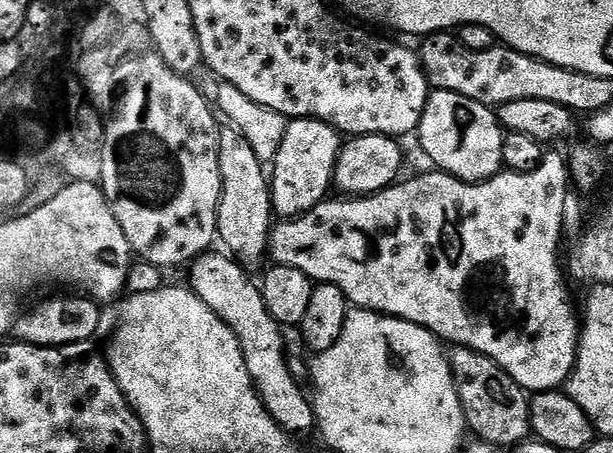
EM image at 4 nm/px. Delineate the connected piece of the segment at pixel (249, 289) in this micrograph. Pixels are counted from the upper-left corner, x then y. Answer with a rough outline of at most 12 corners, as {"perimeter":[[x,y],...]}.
{"perimeter":[[199,254],[189,289],[234,333],[254,391],[291,436],[316,426],[283,327],[233,257]]}

